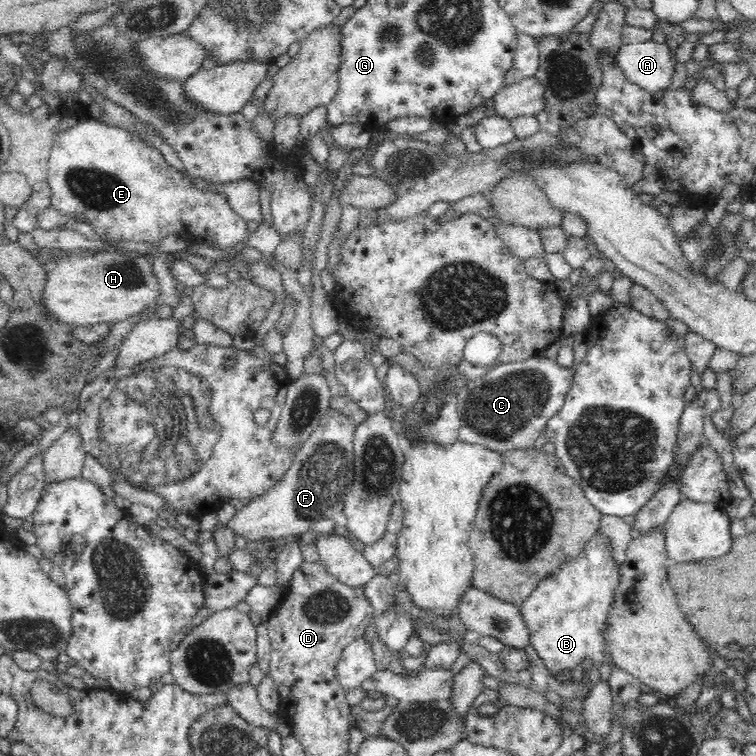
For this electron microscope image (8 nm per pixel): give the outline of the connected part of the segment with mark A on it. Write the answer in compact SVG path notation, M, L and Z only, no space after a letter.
M653 41L621 45L617 62L629 82L652 95L672 86L678 63L666 43Z

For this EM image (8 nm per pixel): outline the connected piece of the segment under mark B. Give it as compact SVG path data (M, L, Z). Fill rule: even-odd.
M598 530L576 559L569 559L539 582L520 607L530 631L531 646L547 668L559 677L563 677L564 670L572 670L577 675L586 658L598 666L610 662L604 649L603 633L621 576L621 566L614 559L610 540Z

